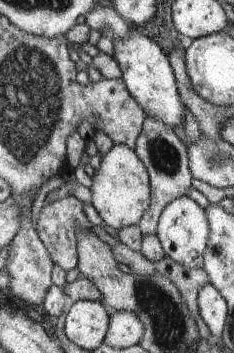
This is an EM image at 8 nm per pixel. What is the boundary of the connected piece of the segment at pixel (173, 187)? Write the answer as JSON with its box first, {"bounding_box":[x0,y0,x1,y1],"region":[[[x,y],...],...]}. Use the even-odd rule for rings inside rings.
{"bounding_box":[134,116,193,235],"region":[[[146,116],[134,152],[147,168],[151,190],[150,206],[143,213],[139,225],[143,235],[155,234],[159,216],[165,206],[175,198],[187,195],[189,187],[191,187],[193,177],[188,166],[187,148],[170,125],[165,125],[154,117]]]}

